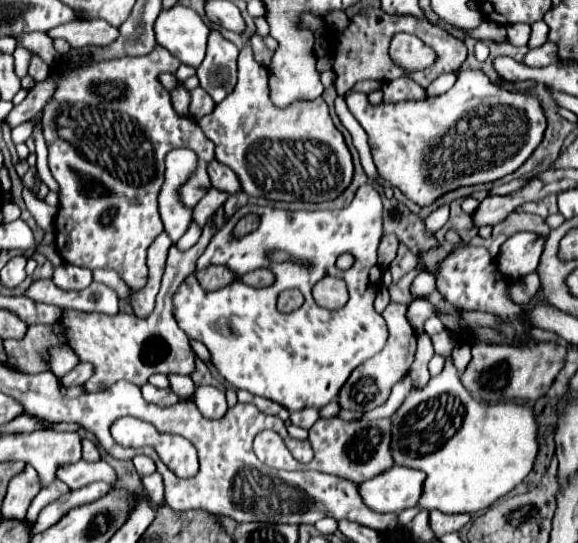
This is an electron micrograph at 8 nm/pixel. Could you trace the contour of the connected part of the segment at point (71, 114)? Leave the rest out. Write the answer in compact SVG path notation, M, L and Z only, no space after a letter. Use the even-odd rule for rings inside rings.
M157 46L151 54L141 56L141 58L115 58L111 62L57 62L53 66L53 70L51 70L57 76L57 80L55 80L57 88L55 88L51 100L43 106L41 126L43 126L43 136L45 136L45 142L47 142L47 148L49 148L49 170L51 170L53 178L59 184L59 212L55 216L55 246L57 246L57 252L63 258L65 264L73 264L73 266L81 266L81 268L89 268L89 270L95 270L95 268L111 268L111 270L115 270L121 276L121 280L131 290L141 290L147 284L147 264L145 264L145 260L147 260L147 248L163 232L163 222L161 222L161 216L159 216L157 196L159 196L163 180L165 180L163 178L163 172L165 172L165 154L169 150L173 150L173 148L191 148L197 154L198 165L196 171L179 188L180 198L187 207L195 207L199 200L207 193L207 190L211 188L207 166L211 162L211 158L213 158L215 144L203 134L203 130L197 126L197 122L191 116L179 116L175 112L167 90L157 80L157 76L161 72L175 74L180 64L177 58L171 54L167 54L167 50L163 50L161 46Z

